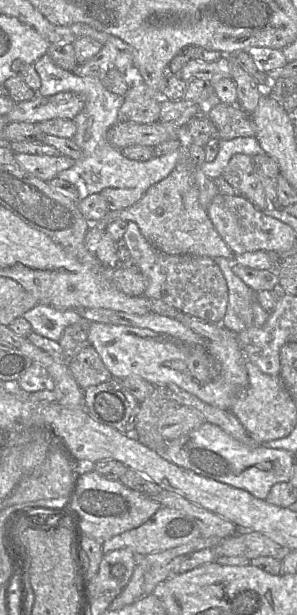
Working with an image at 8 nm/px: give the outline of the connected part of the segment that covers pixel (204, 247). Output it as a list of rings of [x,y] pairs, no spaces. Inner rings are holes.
[[[188,142],[183,157],[178,160],[171,173],[149,187],[142,198],[132,206],[109,211],[92,226],[106,229],[113,221],[120,219],[134,221],[146,240],[158,250],[170,255],[195,255],[209,258],[231,259],[233,252],[221,238],[206,210],[199,202],[199,190],[195,182],[195,165],[188,155]]]

